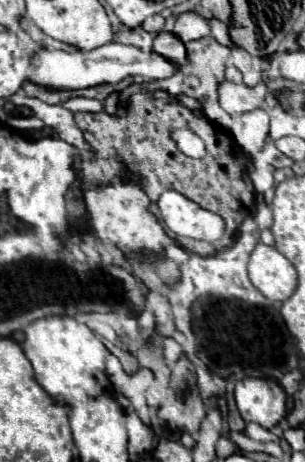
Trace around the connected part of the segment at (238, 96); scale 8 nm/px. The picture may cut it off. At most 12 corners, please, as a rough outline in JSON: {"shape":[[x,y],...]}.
{"shape":[[220,82],[218,104],[228,114],[256,110],[268,94],[264,82],[254,88]]}

